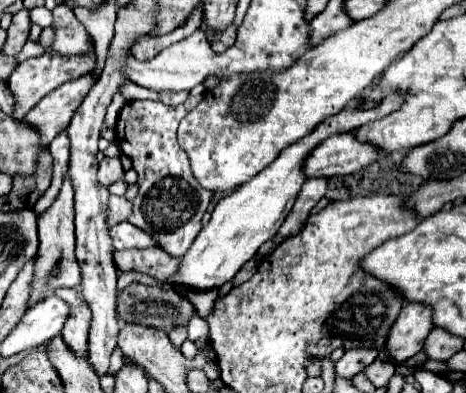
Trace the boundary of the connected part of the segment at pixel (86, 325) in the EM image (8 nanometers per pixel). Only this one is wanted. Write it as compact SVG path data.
M71 288L67 290L55 290L55 294L59 294L59 298L71 302L71 306L75 306L75 310L71 310L71 318L67 320L67 326L63 326L63 340L67 342L67 346L71 348L71 352L77 358L89 360L89 328L91 328L91 310L87 304L79 302L75 298L75 292Z

